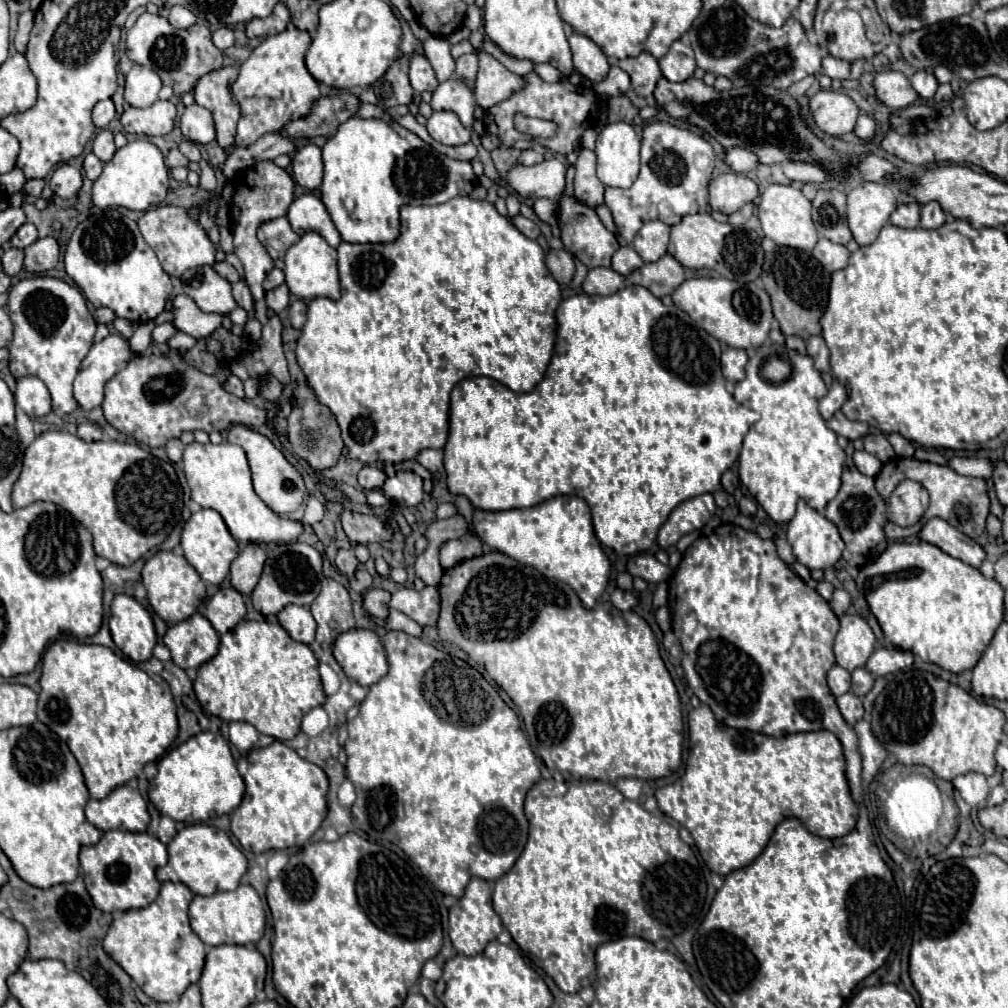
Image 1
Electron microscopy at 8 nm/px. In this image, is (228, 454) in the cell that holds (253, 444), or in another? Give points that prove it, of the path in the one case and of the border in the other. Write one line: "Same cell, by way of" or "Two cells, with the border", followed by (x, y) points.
Two cells, with the border (225, 439), (229, 443), (239, 445), (239, 447), (245, 450), (249, 467), (251, 468), (255, 493), (262, 500)

